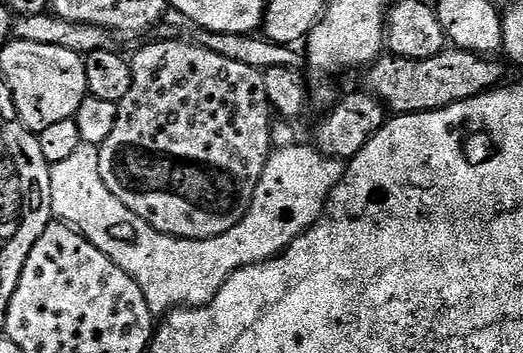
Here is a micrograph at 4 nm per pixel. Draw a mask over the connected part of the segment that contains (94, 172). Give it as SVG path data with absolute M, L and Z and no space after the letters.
M296 142L287 148L270 151L248 214L235 226L231 226L227 234L219 234L206 240L184 240L178 236L168 236L127 210L127 206L123 206L123 202L119 202L119 198L115 198L115 194L107 190L107 182L103 182L99 174L99 148L95 144L81 143L79 150L75 150L71 158L50 167L51 202L53 215L58 221L76 228L96 248L103 250L103 254L107 254L107 258L111 258L115 266L135 278L154 317L161 318L174 308L204 308L213 301L215 294L219 294L223 282L227 282L227 278L231 278L235 270L281 255L287 246L291 246L291 242L295 242L295 238L299 238L299 234L303 234L320 218L334 186L343 178L345 165L346 161L335 160L318 152L312 143Z

